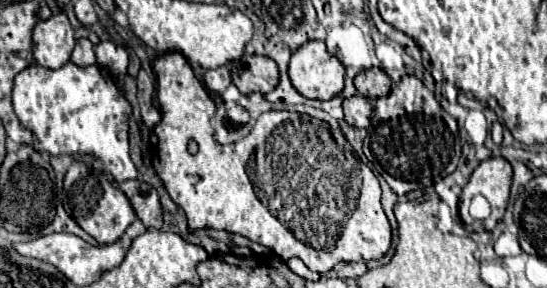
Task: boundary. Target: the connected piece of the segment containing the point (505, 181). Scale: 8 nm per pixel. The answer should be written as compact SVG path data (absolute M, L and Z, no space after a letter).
M491 157L481 161L479 167L471 173L469 183L463 187L463 193L459 197L459 211L469 211L471 199L475 195L483 195L491 205L491 215L483 221L483 225L487 229L493 229L507 209L511 175L513 169L503 157Z

